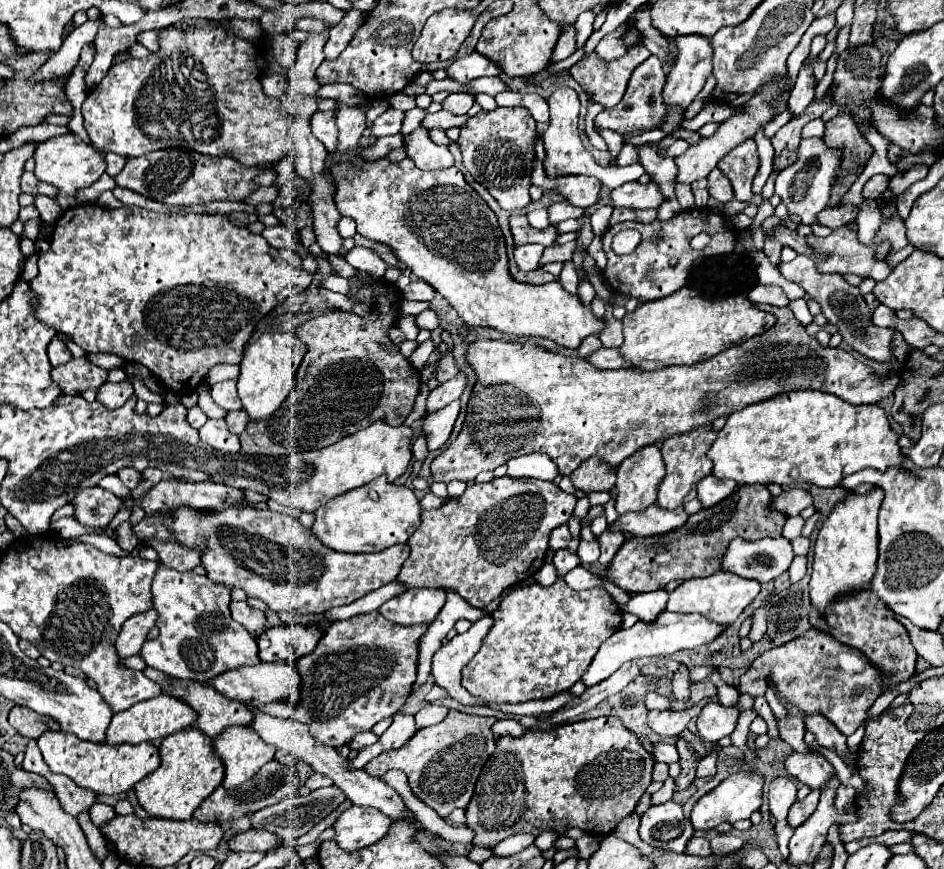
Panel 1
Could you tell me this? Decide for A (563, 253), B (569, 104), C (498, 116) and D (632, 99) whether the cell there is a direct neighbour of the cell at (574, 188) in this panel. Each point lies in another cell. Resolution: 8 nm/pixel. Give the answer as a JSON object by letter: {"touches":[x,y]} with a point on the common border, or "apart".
{"A":"apart","B":{"touches":[570,175]},"C":{"touches":[530,171]},"D":"apart"}

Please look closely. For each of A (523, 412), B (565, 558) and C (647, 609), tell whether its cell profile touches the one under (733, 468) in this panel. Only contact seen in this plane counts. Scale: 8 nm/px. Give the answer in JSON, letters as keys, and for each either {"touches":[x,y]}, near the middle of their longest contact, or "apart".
{"A":{"touches":[805,389]},"B":"apart","C":"apart"}

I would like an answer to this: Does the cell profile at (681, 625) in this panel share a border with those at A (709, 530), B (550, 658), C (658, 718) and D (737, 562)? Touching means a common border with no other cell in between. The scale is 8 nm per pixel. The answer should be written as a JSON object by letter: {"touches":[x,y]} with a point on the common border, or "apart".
{"A":"apart","B":{"touches":[597,651]},"C":"apart","D":"apart"}

